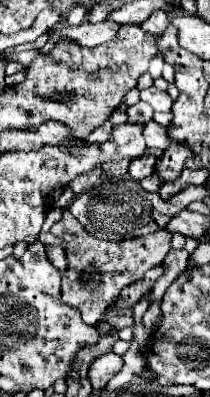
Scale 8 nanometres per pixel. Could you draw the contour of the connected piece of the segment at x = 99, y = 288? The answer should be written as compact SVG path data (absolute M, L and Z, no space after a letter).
M63 211L63 221L55 223L51 227L51 233L67 241L65 251L69 255L69 269L61 279L63 303L75 305L75 309L81 311L83 321L89 325L95 325L99 321L103 309L107 309L107 305L111 305L111 301L119 297L121 289L135 283L137 279L143 279L149 269L161 265L171 249L171 233L165 229L159 229L147 237L125 239L117 243L101 241L89 235L69 211Z

